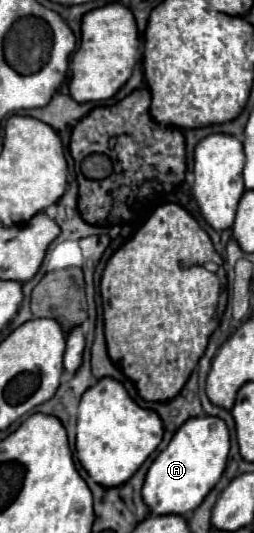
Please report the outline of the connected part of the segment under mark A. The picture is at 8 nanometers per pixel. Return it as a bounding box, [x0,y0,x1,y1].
[143,416,229,514]

